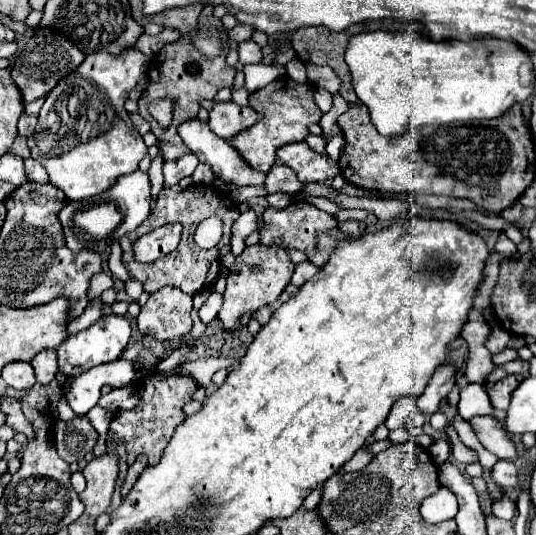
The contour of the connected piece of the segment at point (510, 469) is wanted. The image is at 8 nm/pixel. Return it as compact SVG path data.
M498 461L492 469L492 481L500 483L502 487L518 487L520 473L516 471L516 463L514 461Z

